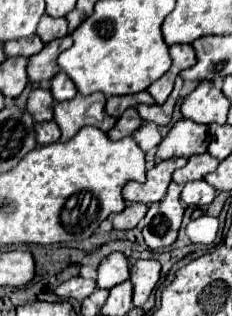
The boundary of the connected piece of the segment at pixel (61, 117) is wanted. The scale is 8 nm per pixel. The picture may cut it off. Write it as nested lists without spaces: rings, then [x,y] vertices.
[[[96,92],[92,96],[82,96],[78,94],[76,98],[72,100],[66,100],[66,102],[58,102],[54,106],[54,120],[56,124],[60,126],[62,130],[62,136],[64,142],[68,142],[82,126],[88,124],[88,116],[86,116],[86,110],[94,104],[94,102],[100,102],[104,104],[104,94]]]

